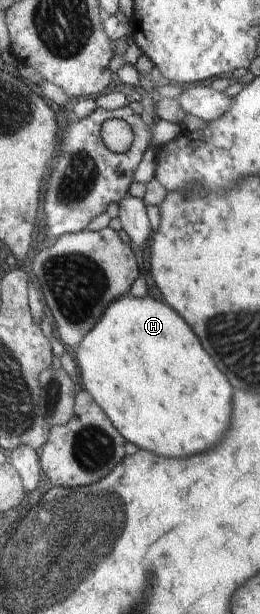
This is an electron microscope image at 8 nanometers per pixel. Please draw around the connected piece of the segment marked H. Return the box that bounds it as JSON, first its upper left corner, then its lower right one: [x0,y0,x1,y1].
[74,293,234,458]

